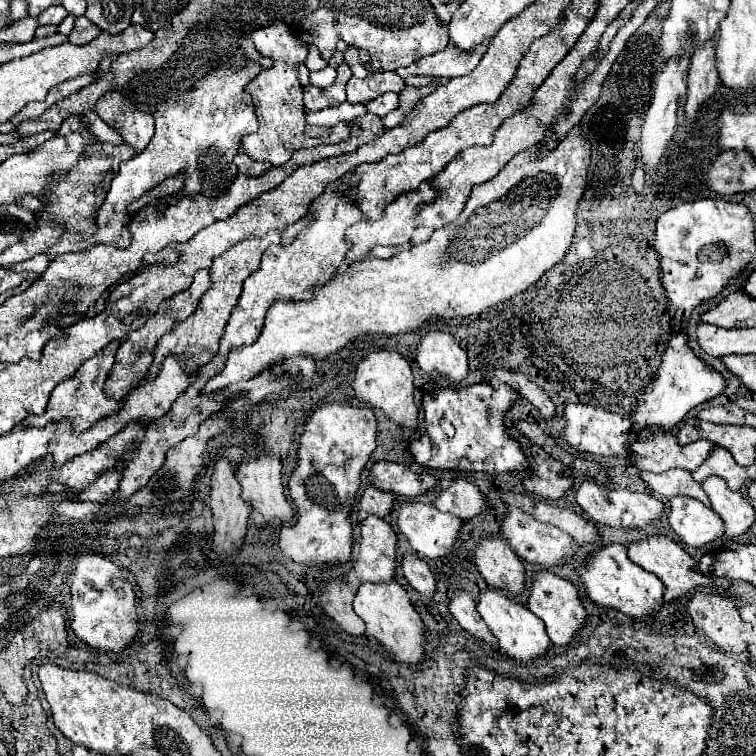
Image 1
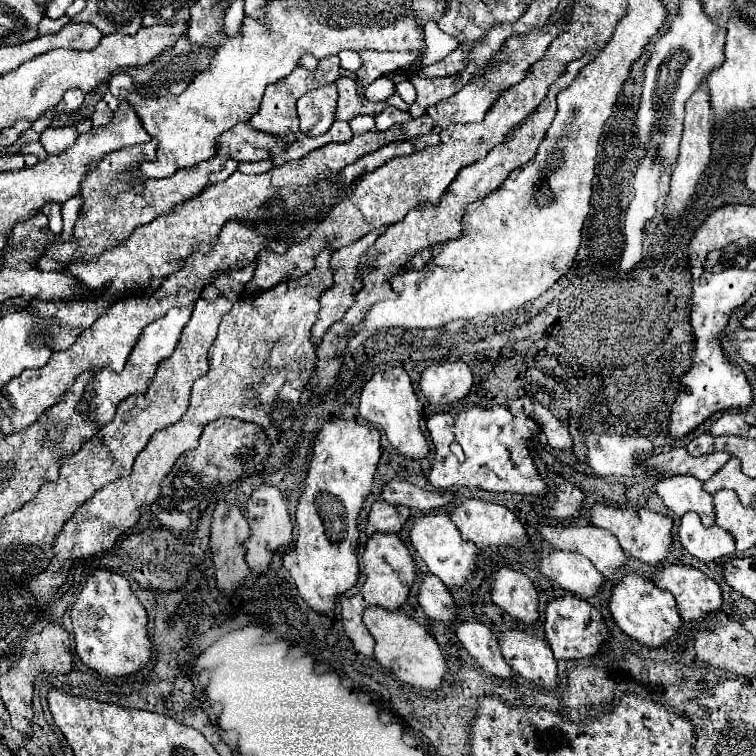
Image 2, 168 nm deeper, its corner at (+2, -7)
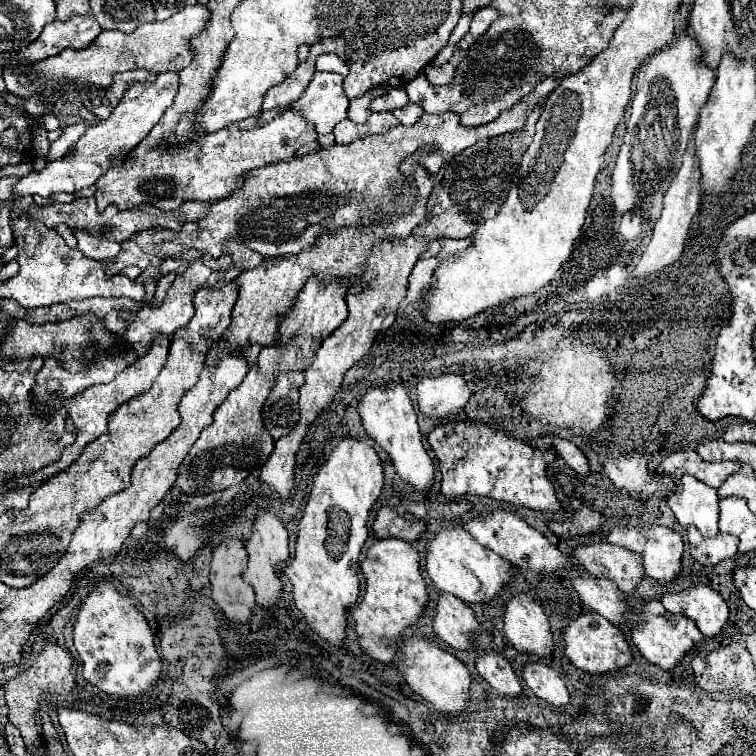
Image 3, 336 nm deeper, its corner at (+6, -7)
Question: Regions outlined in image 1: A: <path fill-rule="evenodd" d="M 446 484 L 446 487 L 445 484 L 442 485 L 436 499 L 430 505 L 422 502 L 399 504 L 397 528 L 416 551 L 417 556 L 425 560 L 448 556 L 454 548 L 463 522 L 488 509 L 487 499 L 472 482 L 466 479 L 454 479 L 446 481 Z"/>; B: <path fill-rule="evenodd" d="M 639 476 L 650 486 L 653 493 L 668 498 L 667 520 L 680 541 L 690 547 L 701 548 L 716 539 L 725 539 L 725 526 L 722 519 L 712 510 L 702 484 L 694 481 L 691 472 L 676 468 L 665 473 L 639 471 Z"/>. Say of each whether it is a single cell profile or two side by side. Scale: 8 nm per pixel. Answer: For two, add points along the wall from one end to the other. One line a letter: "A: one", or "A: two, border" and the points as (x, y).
A: two, border (431, 504), (440, 510), (455, 514), (463, 521)
B: two, border (668, 498), (675, 494), (687, 495), (697, 498), (710, 506)

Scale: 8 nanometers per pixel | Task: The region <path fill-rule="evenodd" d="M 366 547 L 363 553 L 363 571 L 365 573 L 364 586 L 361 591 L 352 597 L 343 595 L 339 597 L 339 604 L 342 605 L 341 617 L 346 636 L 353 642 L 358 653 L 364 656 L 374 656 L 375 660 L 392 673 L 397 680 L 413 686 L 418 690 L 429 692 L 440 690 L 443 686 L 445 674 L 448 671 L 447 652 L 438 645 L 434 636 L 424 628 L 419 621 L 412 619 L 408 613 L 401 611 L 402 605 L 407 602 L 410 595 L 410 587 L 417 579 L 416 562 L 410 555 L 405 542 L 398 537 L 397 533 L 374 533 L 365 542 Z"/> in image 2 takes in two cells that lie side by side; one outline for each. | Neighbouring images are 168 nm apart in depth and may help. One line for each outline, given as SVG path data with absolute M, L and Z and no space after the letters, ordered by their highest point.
M374 533L365 542L366 547L363 553L363 571L365 573L364 586L361 591L352 597L343 595L339 597L339 604L342 605L341 617L346 636L353 642L358 653L364 656L373 656L375 640L370 634L368 627L363 622L363 615L367 608L376 606L394 612L401 609L407 602L410 595L410 587L417 579L416 562L410 555L405 542L398 537L397 533Z
M371 606L364 612L363 622L375 640L373 656L385 670L397 680L418 690L433 692L442 688L448 671L447 652L419 621L413 620L401 609L392 612Z

